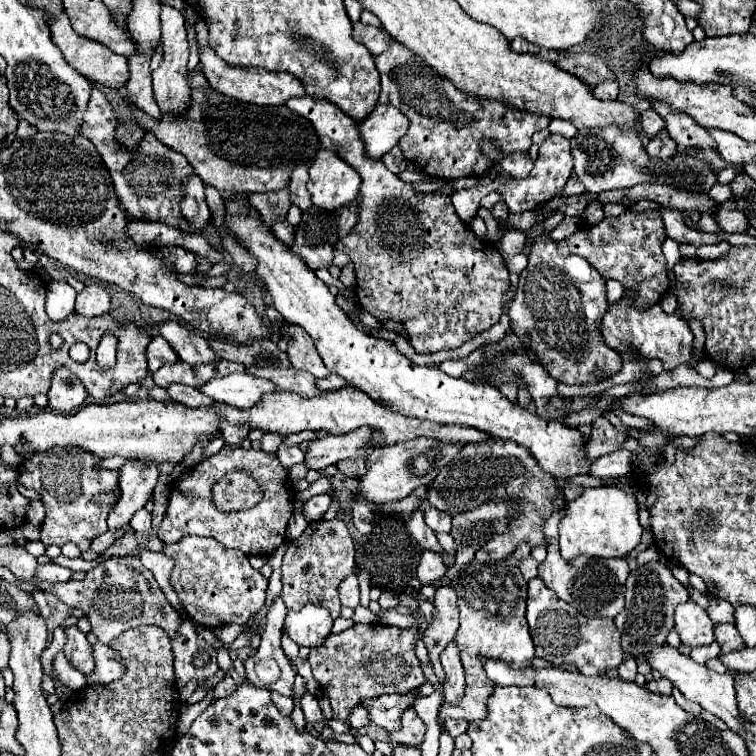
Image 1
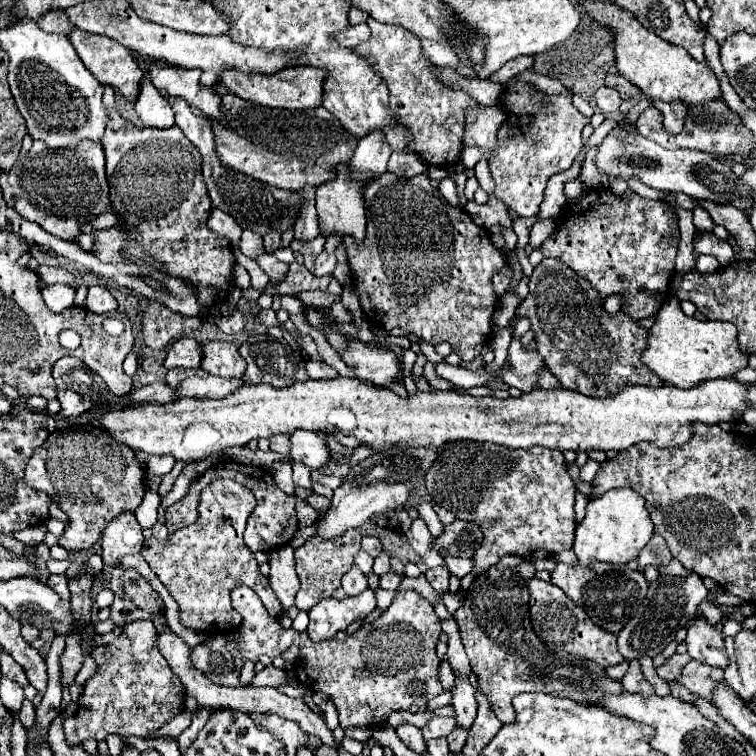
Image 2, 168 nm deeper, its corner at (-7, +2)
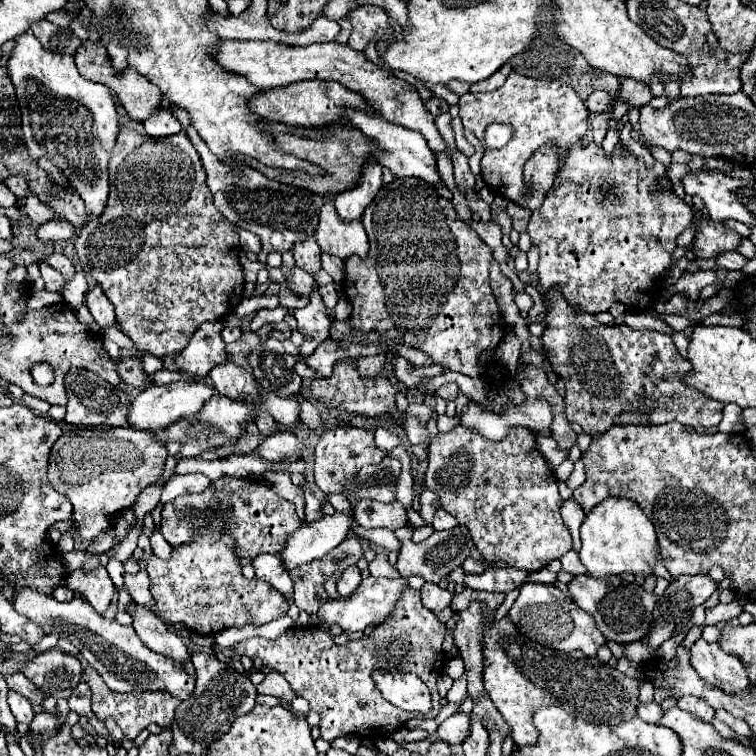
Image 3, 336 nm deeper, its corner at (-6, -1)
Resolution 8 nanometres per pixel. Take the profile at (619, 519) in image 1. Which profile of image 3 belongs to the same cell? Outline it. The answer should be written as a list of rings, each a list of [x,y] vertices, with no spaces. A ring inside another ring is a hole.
[[[609,497],[599,503],[581,525],[581,561],[591,577],[609,575],[643,575],[651,577],[657,565],[657,535],[653,523],[643,515],[641,507],[631,499]]]

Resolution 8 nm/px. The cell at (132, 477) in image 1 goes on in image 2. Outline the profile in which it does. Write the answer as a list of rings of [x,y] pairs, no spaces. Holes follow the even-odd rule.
[[[122,512],[102,532],[102,558],[104,564],[116,564],[126,554],[140,554],[144,536],[134,512]]]

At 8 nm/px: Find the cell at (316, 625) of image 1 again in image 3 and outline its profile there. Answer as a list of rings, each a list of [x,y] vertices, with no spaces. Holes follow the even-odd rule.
[[[367,577],[367,579],[361,581],[361,585],[357,587],[357,591],[351,597],[327,601],[321,607],[319,617],[323,621],[327,621],[329,625],[339,623],[343,627],[343,631],[365,631],[365,627],[379,625],[379,623],[383,623],[393,613],[395,603],[397,603],[397,599],[401,599],[405,587],[407,587],[407,579],[377,579],[377,577]]]

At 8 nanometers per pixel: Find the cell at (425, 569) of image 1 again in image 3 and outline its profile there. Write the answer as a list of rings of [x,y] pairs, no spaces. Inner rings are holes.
[[[425,583],[423,589],[421,589],[421,601],[433,613],[439,613],[441,609],[449,607],[451,599],[453,599],[453,595],[447,589],[441,589],[435,583]]]

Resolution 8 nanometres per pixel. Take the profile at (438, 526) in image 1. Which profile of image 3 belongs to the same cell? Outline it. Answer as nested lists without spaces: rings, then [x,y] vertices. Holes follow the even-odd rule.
[[[437,509],[435,517],[433,517],[433,523],[431,523],[435,529],[453,529],[457,525],[457,519],[447,513],[445,509]]]

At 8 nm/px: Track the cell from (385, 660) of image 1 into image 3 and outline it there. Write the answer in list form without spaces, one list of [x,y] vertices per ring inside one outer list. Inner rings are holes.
[[[407,587],[393,615],[385,619],[379,627],[375,627],[371,637],[361,637],[357,641],[337,645],[317,627],[293,627],[273,641],[263,637],[251,637],[247,641],[237,643],[233,651],[237,655],[259,657],[265,667],[271,667],[281,673],[289,681],[293,693],[297,697],[307,699],[311,711],[319,713],[321,739],[331,743],[341,735],[353,733],[377,741],[391,737],[391,733],[397,731],[409,719],[413,719],[413,715],[393,707],[389,701],[383,699],[371,679],[371,671],[383,669],[415,673],[429,687],[433,697],[433,707],[427,715],[423,715],[423,719],[435,717],[441,709],[435,683],[445,667],[445,653],[441,649],[443,637],[445,625],[439,623],[439,619],[423,607],[419,591]]]

